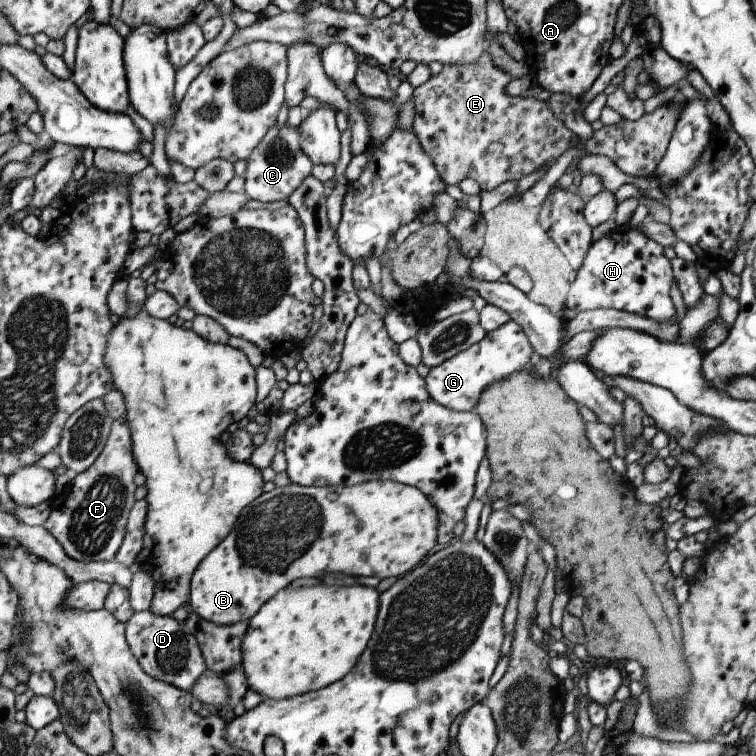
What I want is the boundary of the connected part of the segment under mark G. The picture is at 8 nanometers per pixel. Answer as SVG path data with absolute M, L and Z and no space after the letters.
M509 320L503 326L487 331L479 342L430 368L424 377L424 386L427 394L443 408L469 412L489 385L525 369L534 359L534 350L523 329Z

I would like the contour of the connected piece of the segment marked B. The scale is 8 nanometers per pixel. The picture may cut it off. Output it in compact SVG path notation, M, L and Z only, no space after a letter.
M367 481L353 486L301 486L289 484L283 488L275 487L273 490L261 493L252 500L237 516L229 534L205 556L197 565L190 578L188 610L199 618L216 625L232 625L239 621L248 621L277 591L289 587L295 578L315 578L323 574L351 574L351 576L375 576L377 580L385 578L399 578L417 566L431 552L435 546L437 536L437 511L429 499L415 487L404 485L395 481Z

